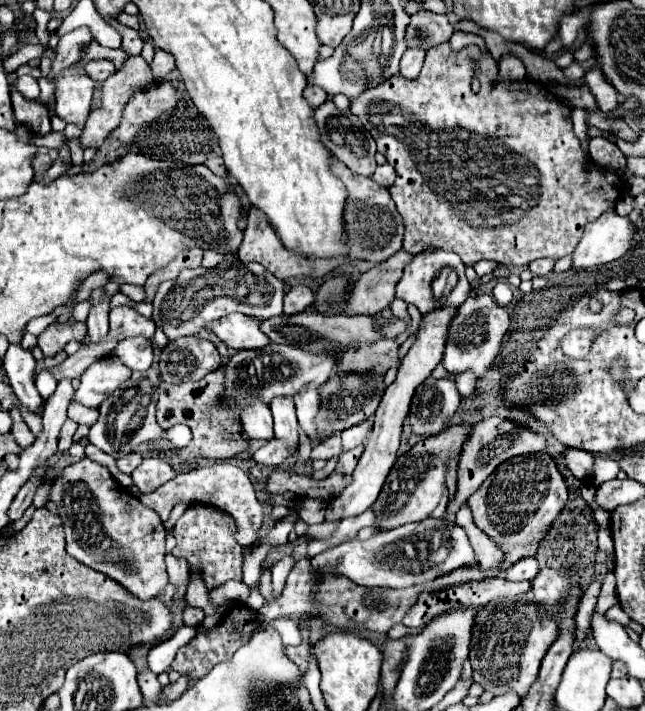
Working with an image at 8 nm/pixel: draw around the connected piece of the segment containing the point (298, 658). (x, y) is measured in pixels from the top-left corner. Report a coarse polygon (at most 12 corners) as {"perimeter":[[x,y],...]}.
{"perimeter":[[302,627],[304,643],[286,653],[304,673],[308,669],[308,629]]}

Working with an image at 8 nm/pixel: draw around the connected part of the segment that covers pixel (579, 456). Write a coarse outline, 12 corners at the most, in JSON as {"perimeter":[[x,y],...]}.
{"perimeter":[[566,449],[566,465],[580,481],[594,479],[594,455]]}

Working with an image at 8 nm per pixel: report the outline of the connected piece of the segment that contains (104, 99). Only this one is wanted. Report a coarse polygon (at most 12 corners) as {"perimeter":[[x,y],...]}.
{"perimeter":[[128,57],[100,87],[80,147],[100,149],[118,125],[134,85],[154,81],[150,65]]}

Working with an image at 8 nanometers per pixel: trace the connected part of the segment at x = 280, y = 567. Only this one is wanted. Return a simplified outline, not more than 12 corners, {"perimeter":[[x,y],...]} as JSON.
{"perimeter":[[290,557],[272,565],[272,585],[286,585],[294,567]]}

